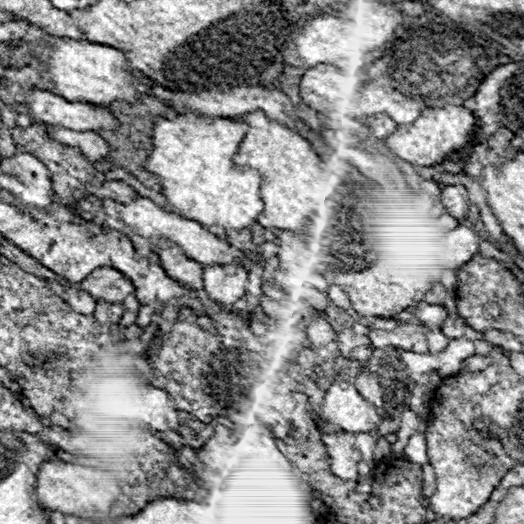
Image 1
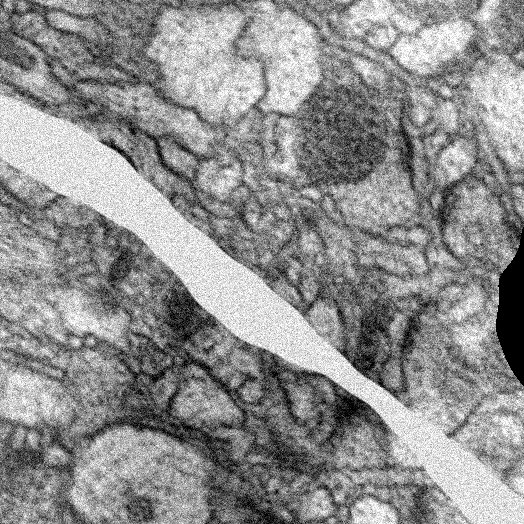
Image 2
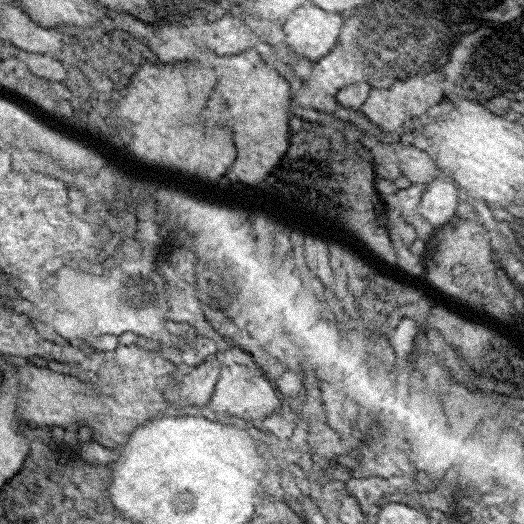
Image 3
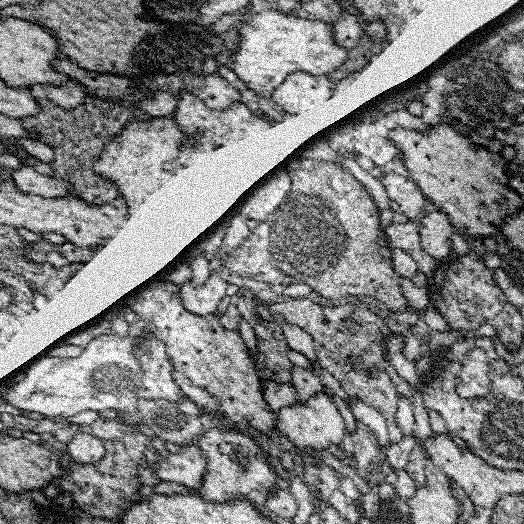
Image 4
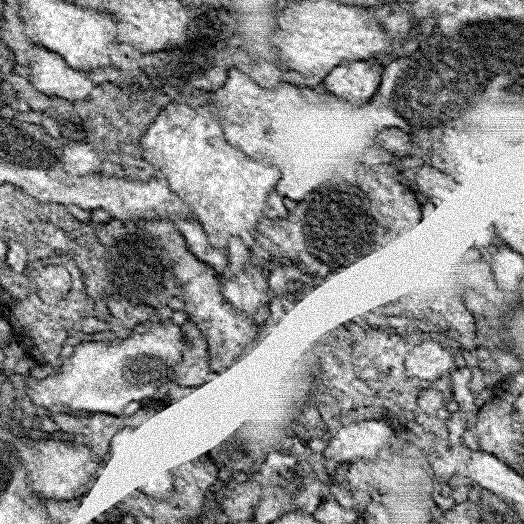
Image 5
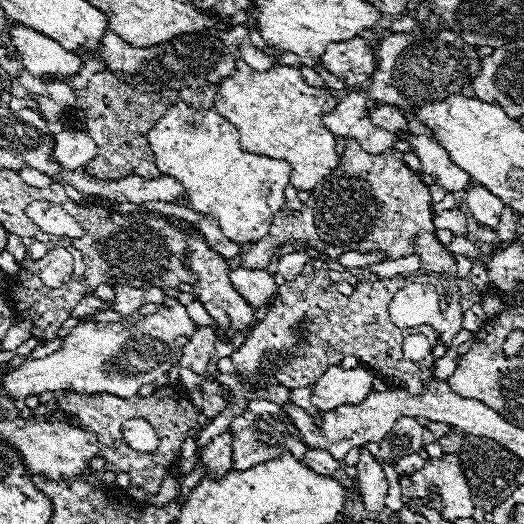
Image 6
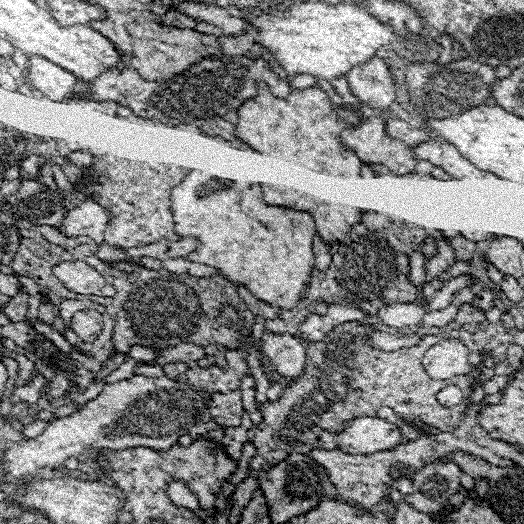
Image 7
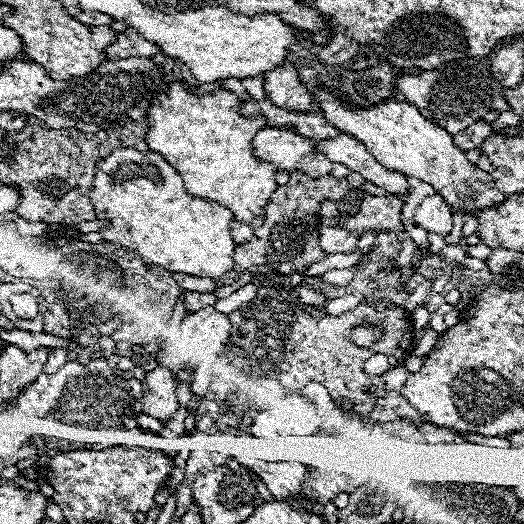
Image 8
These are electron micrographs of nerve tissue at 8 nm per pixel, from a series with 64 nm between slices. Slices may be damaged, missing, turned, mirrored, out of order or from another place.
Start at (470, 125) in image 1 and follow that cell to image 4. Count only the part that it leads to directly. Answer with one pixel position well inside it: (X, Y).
(374, 142)

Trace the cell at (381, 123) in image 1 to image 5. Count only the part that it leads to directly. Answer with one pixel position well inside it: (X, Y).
(397, 141)

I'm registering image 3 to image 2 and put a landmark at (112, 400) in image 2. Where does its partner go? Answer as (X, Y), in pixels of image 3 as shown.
(152, 394)

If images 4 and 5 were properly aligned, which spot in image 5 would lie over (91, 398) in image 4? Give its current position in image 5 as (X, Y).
(134, 388)

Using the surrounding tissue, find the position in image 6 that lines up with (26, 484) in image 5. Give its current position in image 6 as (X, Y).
(33, 464)

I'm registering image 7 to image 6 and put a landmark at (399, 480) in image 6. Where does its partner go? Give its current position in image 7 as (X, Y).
(439, 520)

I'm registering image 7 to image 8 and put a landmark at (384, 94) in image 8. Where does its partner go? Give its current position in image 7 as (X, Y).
(467, 95)

